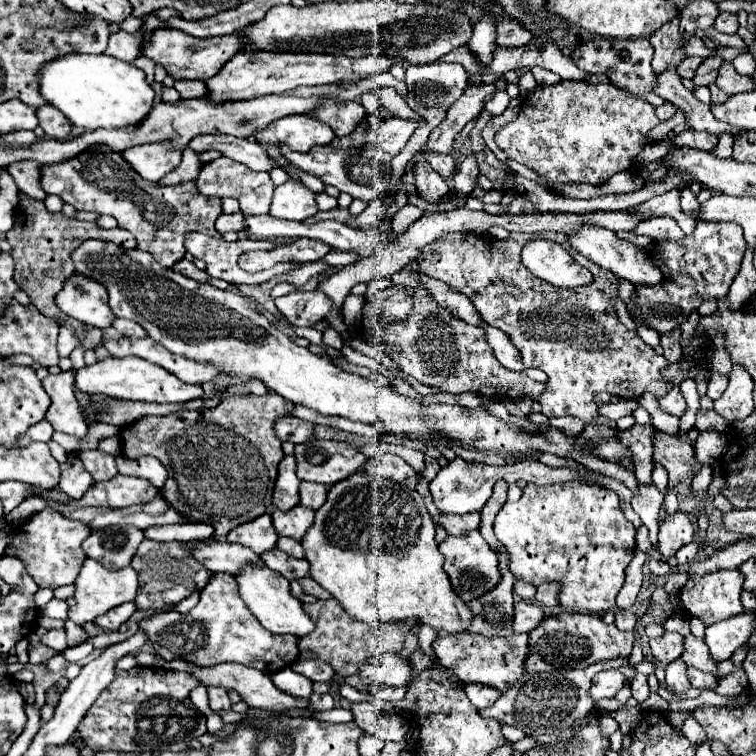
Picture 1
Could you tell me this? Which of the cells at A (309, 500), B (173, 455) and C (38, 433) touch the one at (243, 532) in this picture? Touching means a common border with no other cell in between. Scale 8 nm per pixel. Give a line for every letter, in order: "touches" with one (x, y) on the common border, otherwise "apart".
A: apart
B: touches (245, 523)
C: apart

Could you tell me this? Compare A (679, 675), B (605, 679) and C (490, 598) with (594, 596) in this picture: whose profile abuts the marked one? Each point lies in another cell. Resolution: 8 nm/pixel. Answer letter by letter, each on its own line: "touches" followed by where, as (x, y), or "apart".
A: apart
B: apart
C: touches (509, 567)

